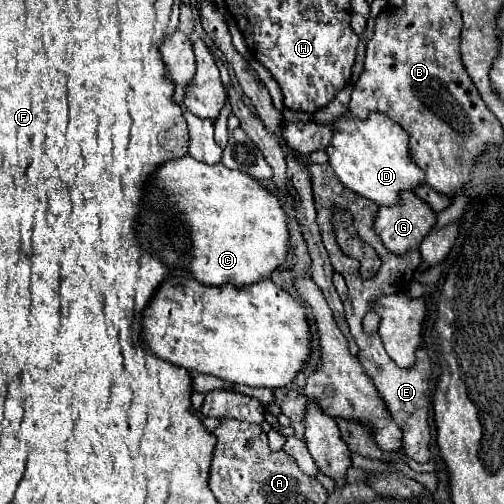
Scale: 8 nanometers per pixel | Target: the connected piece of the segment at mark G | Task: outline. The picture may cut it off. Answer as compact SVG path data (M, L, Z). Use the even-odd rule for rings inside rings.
M402 193L402 203L380 207L374 229L390 253L404 255L420 243L436 223L436 213L414 193Z

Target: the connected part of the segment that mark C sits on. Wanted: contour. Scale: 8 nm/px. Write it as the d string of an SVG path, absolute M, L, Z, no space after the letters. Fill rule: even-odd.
M190 155L164 163L148 187L140 241L158 251L168 265L186 269L206 285L250 285L278 269L290 251L286 213L268 187L222 163L208 165ZM172 215L190 229L192 249L180 255L168 243L164 225Z

